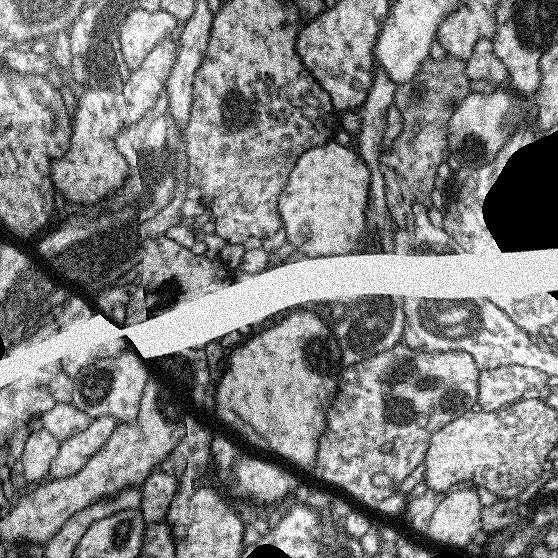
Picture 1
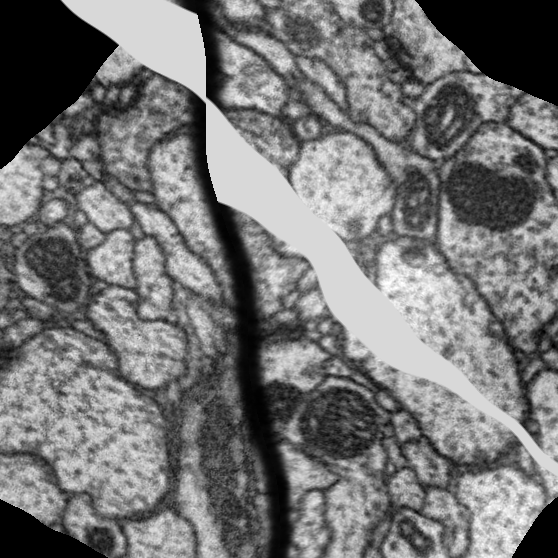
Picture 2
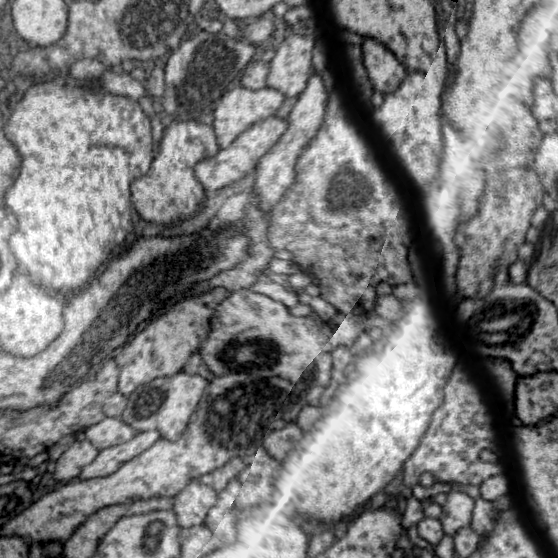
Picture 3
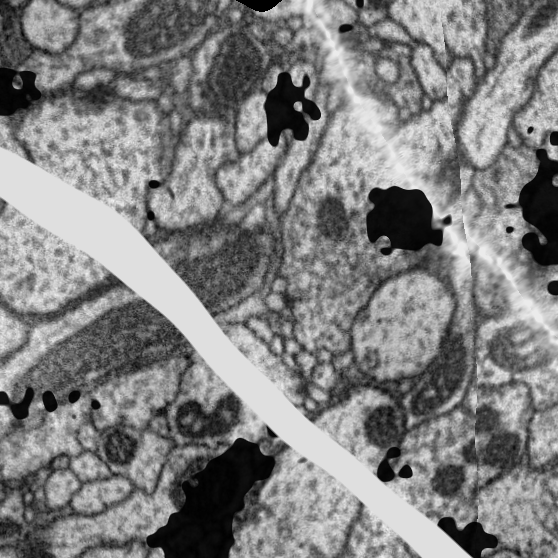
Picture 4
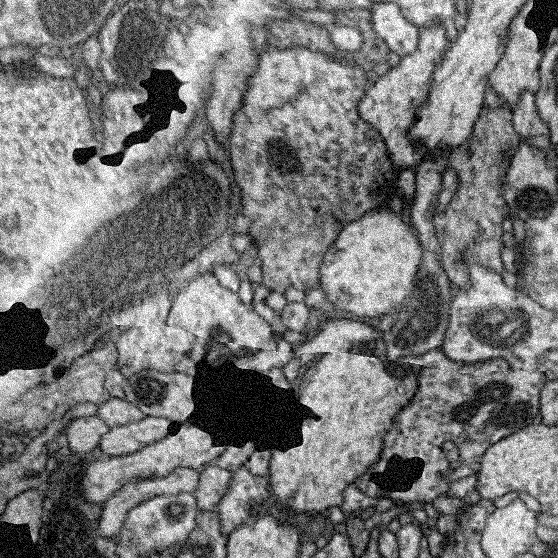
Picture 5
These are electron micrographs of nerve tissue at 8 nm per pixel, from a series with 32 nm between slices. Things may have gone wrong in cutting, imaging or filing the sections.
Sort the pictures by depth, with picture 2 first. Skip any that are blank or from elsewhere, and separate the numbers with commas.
2, 3, 1, 4, 5

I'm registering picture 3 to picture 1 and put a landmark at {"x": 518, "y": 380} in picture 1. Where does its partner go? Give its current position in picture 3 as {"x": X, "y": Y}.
{"x": 556, "y": 389}

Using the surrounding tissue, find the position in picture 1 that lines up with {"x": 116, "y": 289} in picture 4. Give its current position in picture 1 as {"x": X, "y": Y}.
{"x": 57, "y": 231}

